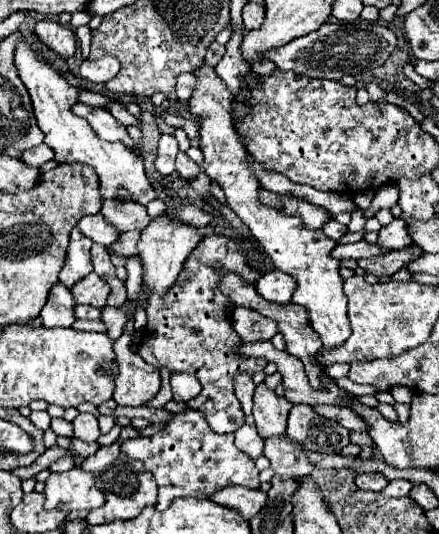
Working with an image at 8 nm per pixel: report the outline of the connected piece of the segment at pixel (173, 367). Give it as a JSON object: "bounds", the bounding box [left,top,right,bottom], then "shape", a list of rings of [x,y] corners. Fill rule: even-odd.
{"bounds":[140,234,266,434],"shape":[[[210,234],[190,252],[178,280],[174,282],[174,288],[170,288],[170,292],[166,292],[164,296],[150,294],[150,298],[148,298],[148,324],[144,328],[144,340],[140,344],[140,356],[148,364],[152,364],[154,368],[168,368],[170,372],[190,372],[200,380],[202,392],[200,392],[200,396],[192,398],[188,402],[188,406],[194,408],[194,410],[204,412],[210,428],[218,434],[236,432],[244,424],[244,412],[242,412],[240,402],[236,400],[236,394],[234,394],[232,384],[230,384],[234,372],[244,370],[244,372],[256,374],[256,372],[266,368],[266,360],[262,360],[262,358],[244,358],[244,356],[238,356],[238,352],[236,352],[242,338],[234,332],[232,326],[232,313],[236,306],[228,296],[224,296],[220,292],[220,286],[218,286],[224,272],[236,272],[244,282],[252,282],[252,284],[256,284],[258,278],[262,276],[262,272],[254,270],[248,264],[246,254],[242,252],[242,248],[236,240],[220,236],[220,234]]]}

